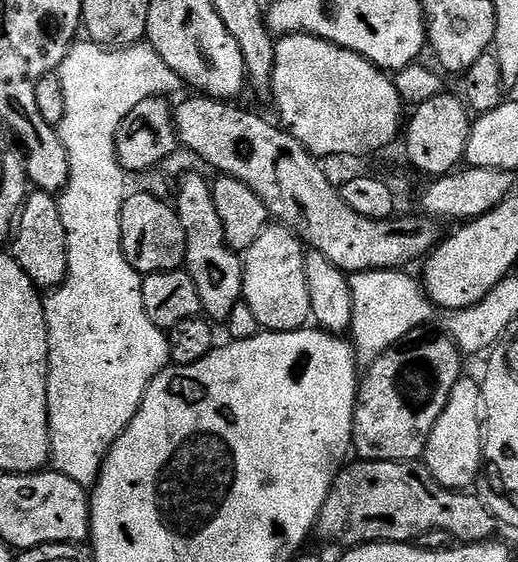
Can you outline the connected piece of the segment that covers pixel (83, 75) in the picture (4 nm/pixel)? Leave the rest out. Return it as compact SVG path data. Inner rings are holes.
M90 39L76 40L63 54L57 72L65 95L65 111L59 120L57 135L63 141L71 170L67 186L57 197L61 223L65 223L67 232L67 278L46 294L43 303L49 335L47 414L50 464L61 475L69 475L69 479L77 479L77 483L91 487L99 477L99 469L113 443L125 427L129 427L133 415L137 415L149 383L171 361L168 334L145 315L145 303L141 299L144 274L137 272L123 253L119 216L123 202L129 196L129 174L115 155L115 132L121 119L129 115L137 103L146 97L177 92L181 79L149 43L108 47L97 45Z

